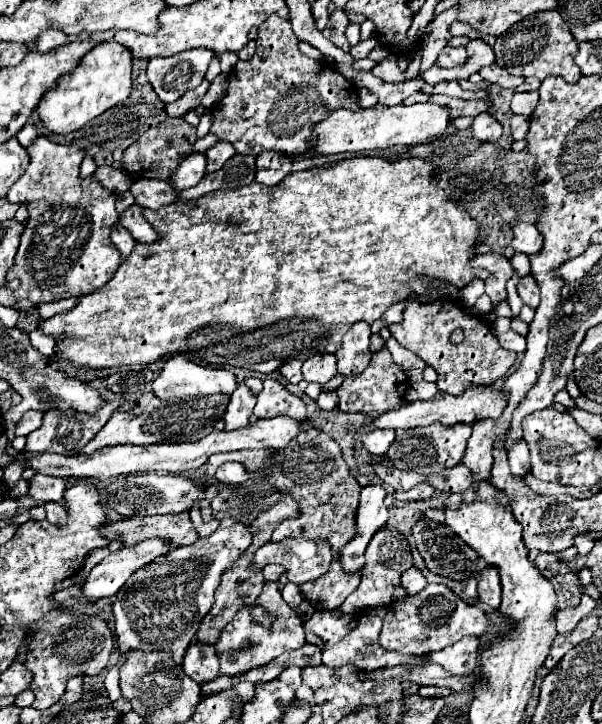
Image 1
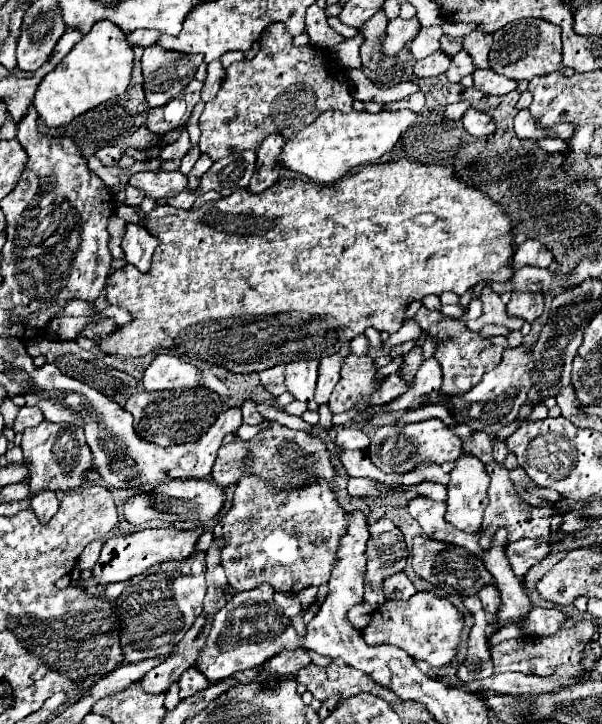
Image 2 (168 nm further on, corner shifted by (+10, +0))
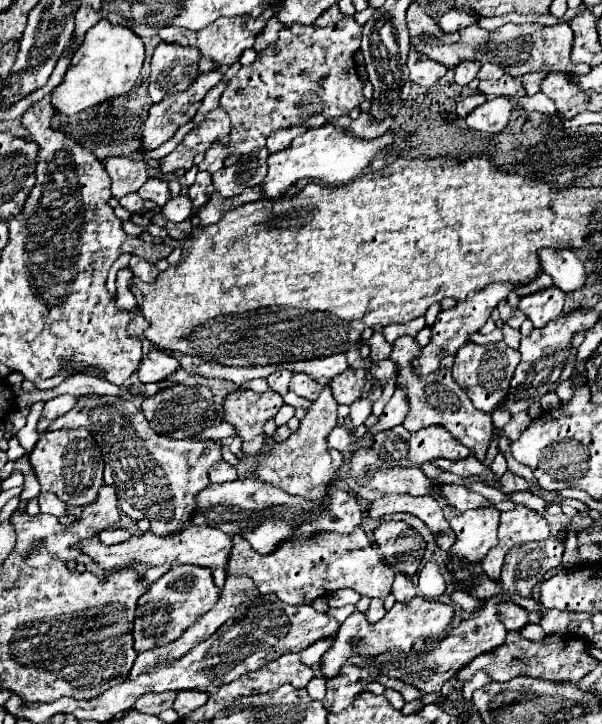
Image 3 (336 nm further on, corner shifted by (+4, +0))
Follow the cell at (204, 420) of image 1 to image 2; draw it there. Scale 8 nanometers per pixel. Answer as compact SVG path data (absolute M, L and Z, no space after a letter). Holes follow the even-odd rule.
M183 388L183 390L133 394L127 400L125 410L129 410L129 414L135 418L137 436L157 446L167 446L199 440L205 434L205 428L209 428L223 412L223 406L225 404L219 398L219 394L209 388Z

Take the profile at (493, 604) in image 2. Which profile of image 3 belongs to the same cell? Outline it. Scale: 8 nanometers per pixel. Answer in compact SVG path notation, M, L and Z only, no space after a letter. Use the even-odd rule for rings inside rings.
M501 602L497 606L497 610L499 610L499 616L501 616L507 632L519 632L521 628L525 628L529 624L527 610L513 602Z

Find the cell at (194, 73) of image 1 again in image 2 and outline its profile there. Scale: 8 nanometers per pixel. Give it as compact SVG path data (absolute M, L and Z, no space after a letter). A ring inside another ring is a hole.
M149 46L143 52L141 68L145 78L145 96L151 108L167 104L177 96L197 72L197 66L203 62L201 54L181 54L163 50L159 46Z

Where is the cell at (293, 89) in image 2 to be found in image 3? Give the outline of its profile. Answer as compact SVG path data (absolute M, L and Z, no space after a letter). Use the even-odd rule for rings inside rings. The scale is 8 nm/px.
M343 18L337 24L329 24L325 28L315 28L315 26L301 26L293 24L285 30L281 30L279 40L265 48L257 60L241 68L235 78L229 80L223 96L221 96L221 108L229 114L231 118L231 140L229 144L213 144L207 152L203 162L199 164L199 170L205 170L209 174L217 172L223 168L223 162L229 156L241 156L249 154L253 150L265 148L267 136L277 130L277 128L287 128L287 126L305 126L305 128L317 128L323 126L329 118L335 116L345 116L353 108L357 108L365 98L363 98L363 82L357 76L355 68L355 52L361 45L361 26L351 18Z

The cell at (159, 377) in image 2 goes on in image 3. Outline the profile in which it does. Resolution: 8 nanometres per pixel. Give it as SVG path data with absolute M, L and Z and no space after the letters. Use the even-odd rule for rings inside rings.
M151 350L143 360L141 360L141 366L137 370L137 376L143 384L149 384L149 382L161 382L165 380L165 376L173 374L175 370L179 368L179 362L177 358L173 356L167 356L165 350Z

